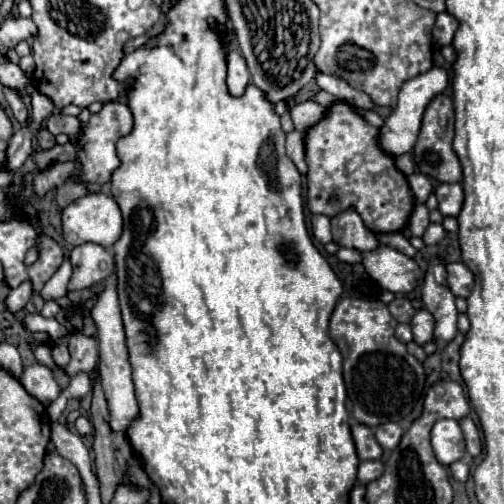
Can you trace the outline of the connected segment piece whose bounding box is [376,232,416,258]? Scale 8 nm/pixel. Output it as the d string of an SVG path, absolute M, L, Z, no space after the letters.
M400 232L376 234L376 238L378 238L378 242L380 242L380 244L388 244L388 246L392 246L392 248L400 250L402 254L406 254L406 256L410 256L410 258L414 258L414 254L416 254L416 248L414 248L414 246L410 244L410 240L408 240L408 238L404 238Z

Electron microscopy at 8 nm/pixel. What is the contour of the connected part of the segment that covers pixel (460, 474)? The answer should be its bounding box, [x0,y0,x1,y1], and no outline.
[450,461,469,482]

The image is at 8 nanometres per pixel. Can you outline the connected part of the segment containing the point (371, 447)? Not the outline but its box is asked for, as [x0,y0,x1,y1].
[352,424,382,460]

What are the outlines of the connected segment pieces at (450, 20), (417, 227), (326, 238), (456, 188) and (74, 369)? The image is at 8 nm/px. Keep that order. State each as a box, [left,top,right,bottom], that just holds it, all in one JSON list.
[[432,12,458,46],[408,204,430,238],[312,216,332,244],[436,184,464,216],[66,334,98,376]]

